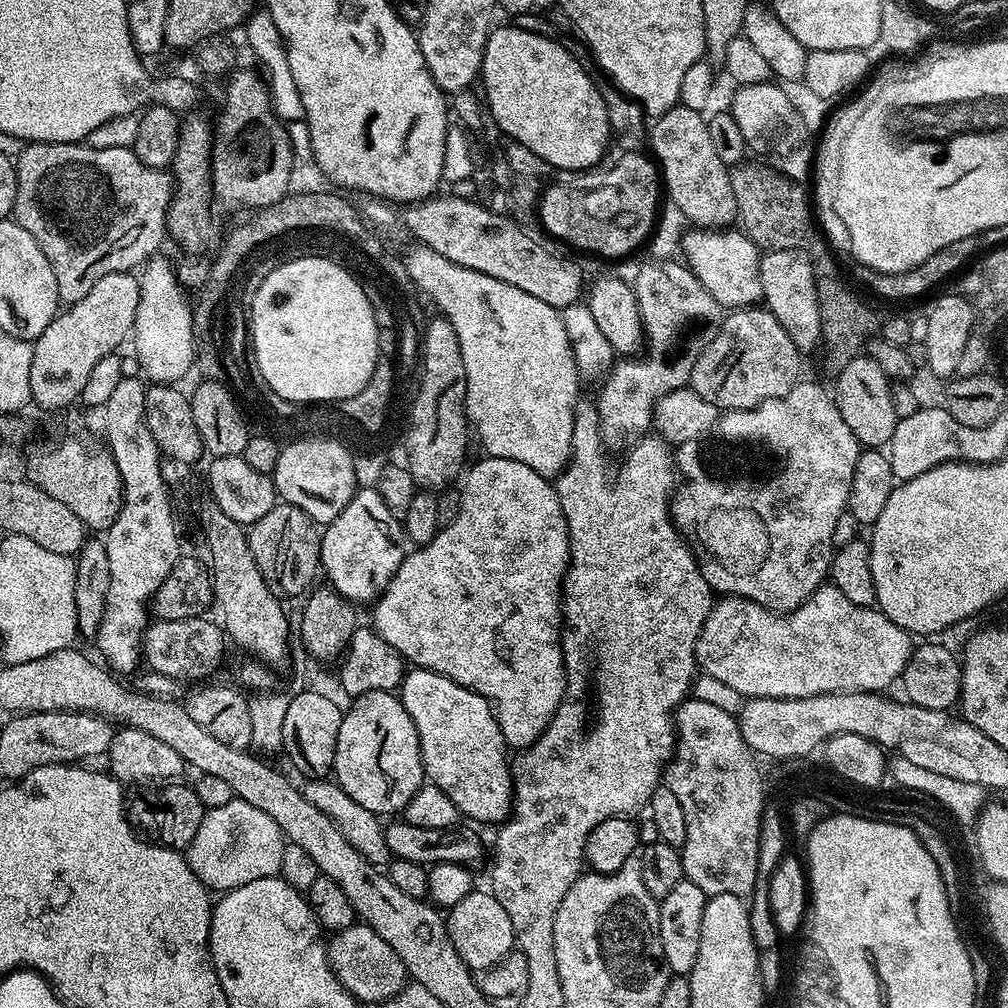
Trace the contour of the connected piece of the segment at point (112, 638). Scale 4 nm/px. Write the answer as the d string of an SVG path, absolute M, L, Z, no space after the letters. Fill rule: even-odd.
M123 376L110 393L110 402L102 409L104 432L108 435L106 447L124 483L124 505L114 526L110 526L103 537L110 558L110 594L94 643L108 659L107 667L116 674L141 667L144 632L150 623L150 601L182 555L180 532L176 529L172 500L168 497L170 489L160 473L162 453L144 417L146 384L137 376Z

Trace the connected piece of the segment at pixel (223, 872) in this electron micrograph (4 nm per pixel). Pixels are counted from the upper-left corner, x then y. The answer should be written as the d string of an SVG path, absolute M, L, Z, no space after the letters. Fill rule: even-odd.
M232 799L226 806L218 806L205 811L202 826L194 834L194 840L186 849L186 859L190 870L204 883L204 887L223 894L229 888L246 886L258 878L280 876L282 850L286 843L283 830L270 818L262 814L258 806L250 806L245 800Z

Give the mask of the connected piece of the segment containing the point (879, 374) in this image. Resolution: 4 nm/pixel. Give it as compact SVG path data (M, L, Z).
M870 354L855 356L841 366L835 376L834 399L838 414L842 414L846 426L850 426L850 434L854 434L854 438L858 438L865 449L883 449L890 442L897 421L892 397L893 381Z

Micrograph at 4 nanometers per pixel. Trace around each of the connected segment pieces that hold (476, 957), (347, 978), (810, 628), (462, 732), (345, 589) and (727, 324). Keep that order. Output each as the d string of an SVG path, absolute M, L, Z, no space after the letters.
M474 890L462 898L453 908L447 909L446 923L448 937L454 942L454 950L458 950L458 958L473 973L483 974L494 967L502 958L506 958L516 948L514 926L510 926L510 914L502 907L502 902L494 898L491 891Z
M354 922L350 927L335 933L327 941L328 964L340 979L340 985L355 996L361 1005L379 1006L391 996L397 996L409 983L410 977L402 958L390 950L390 945L369 924Z
M825 582L820 585L820 589L806 602L802 602L800 608L794 609L792 612L770 612L767 608L758 606L753 600L743 600L741 596L725 596L717 599L712 606L712 613L706 618L704 628L700 631L699 638L696 639L696 663L702 669L703 675L710 678L718 678L721 682L726 682L731 689L736 690L743 698L782 698L789 700L790 698L814 698L822 694L834 694L835 692L879 692L883 693L888 690L892 683L899 681L904 675L904 667L906 662L912 656L914 647L914 636L900 628L894 622L890 622L890 618L886 618L886 614L880 611L879 607L863 608L862 606L854 606L854 602L850 602L850 598L842 595L842 590L838 590L831 582Z
M418 667L405 671L398 695L406 714L410 714L418 730L418 742L427 783L438 786L438 790L442 790L442 794L446 794L446 798L454 802L461 817L469 816L480 824L493 826L507 820L508 813L512 811L510 752L502 738L502 730L498 726L491 703L474 690L463 688L458 682L442 674L432 672L429 668Z
M357 487L356 493L350 498L346 510L338 514L323 529L320 537L320 566L323 575L328 575L327 583L338 594L357 606L371 605L380 599L386 586L394 578L398 566L404 561L406 555L406 537L401 517L390 514L386 502L382 502L382 494L378 494L375 487Z
M767 307L738 308L725 315L720 321L716 337L704 347L702 354L698 354L694 362L690 387L719 410L733 412L746 410L770 398L782 398L790 394L790 390L801 379L800 356L801 349L794 346L790 334L782 330L782 322L778 322L778 318L774 318L774 314L769 312Z

